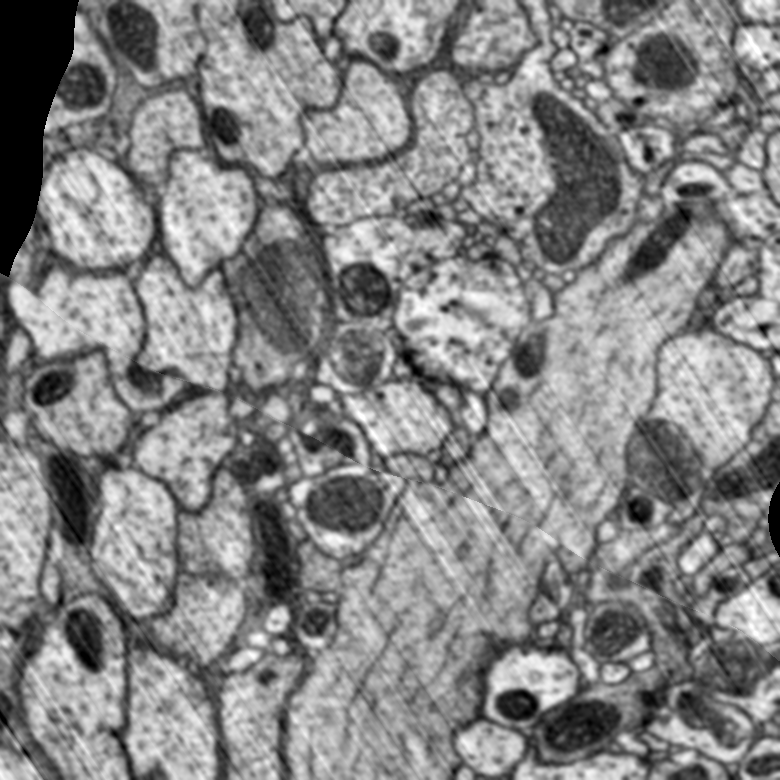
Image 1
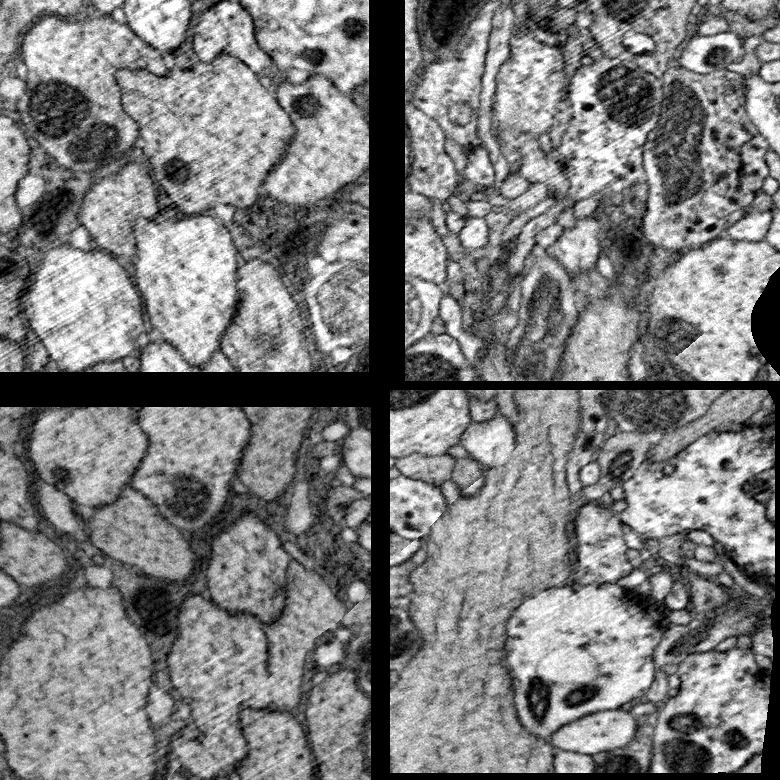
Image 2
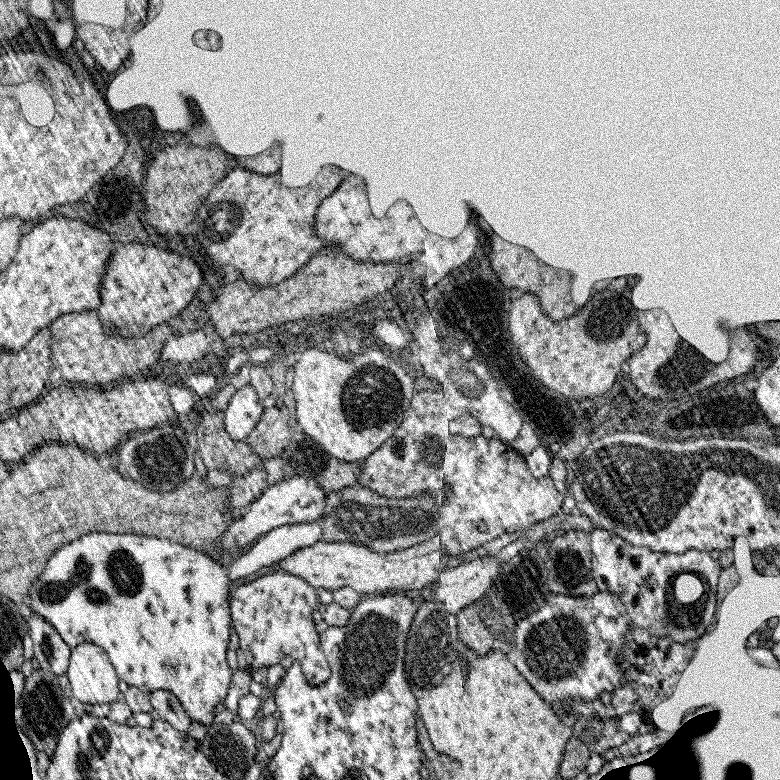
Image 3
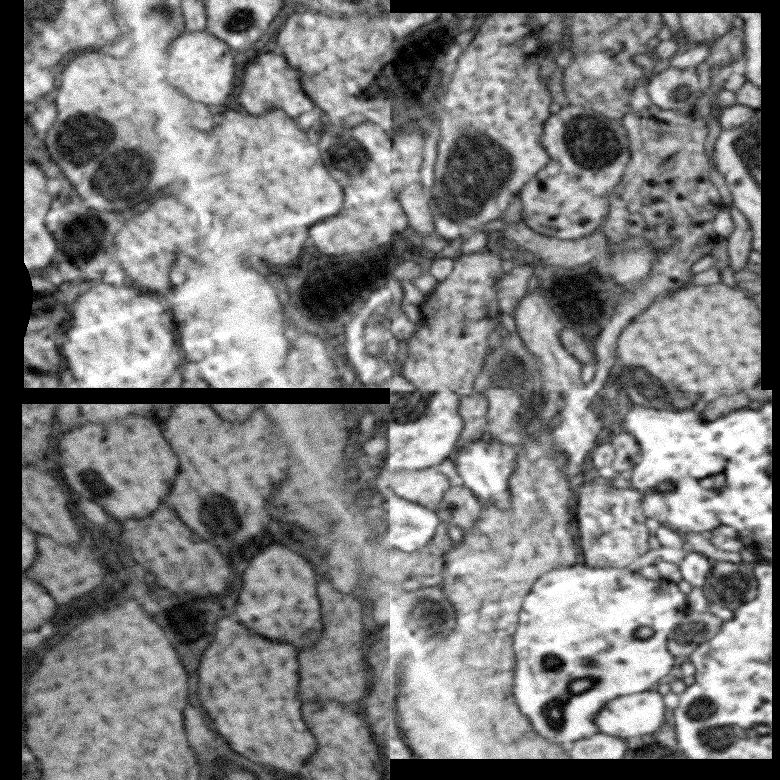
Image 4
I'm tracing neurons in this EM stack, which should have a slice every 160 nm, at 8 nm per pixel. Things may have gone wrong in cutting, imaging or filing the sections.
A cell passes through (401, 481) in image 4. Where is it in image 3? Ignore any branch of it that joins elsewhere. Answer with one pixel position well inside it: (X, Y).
(271, 436)

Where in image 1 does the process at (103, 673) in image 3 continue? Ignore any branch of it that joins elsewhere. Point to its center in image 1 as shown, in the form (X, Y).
(491, 751)

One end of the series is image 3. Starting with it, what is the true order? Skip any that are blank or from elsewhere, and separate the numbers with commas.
3, 4, 2, 1

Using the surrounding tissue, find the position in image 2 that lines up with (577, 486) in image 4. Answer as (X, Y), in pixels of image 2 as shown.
(560, 504)

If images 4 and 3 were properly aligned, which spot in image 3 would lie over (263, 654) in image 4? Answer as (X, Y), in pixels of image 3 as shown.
(110, 266)

